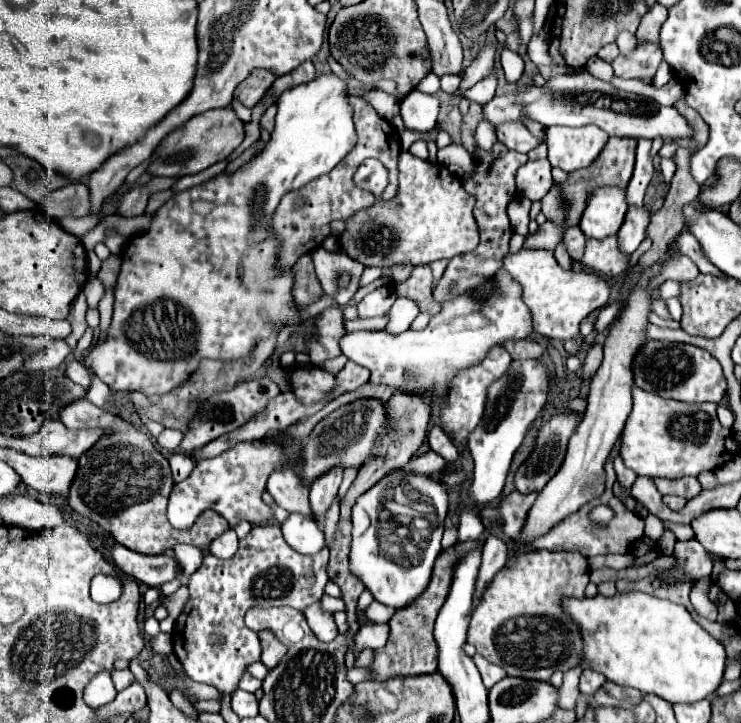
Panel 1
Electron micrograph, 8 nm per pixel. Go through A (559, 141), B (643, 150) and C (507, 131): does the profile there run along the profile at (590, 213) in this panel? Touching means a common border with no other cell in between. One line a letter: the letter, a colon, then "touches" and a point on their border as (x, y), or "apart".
A: apart
B: touches (624, 198)
C: apart

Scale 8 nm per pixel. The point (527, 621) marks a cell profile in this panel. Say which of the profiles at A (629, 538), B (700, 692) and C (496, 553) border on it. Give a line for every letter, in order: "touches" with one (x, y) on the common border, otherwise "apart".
A: touches (560, 550)
B: touches (575, 623)
C: touches (489, 584)

